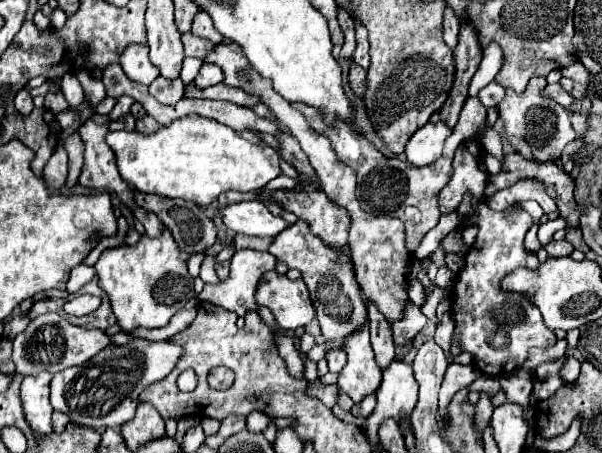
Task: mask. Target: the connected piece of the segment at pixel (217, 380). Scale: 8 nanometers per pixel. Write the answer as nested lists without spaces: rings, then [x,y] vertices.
[[[224,366],[213,368],[208,375],[210,387],[216,390],[226,390],[233,382],[234,373]]]

